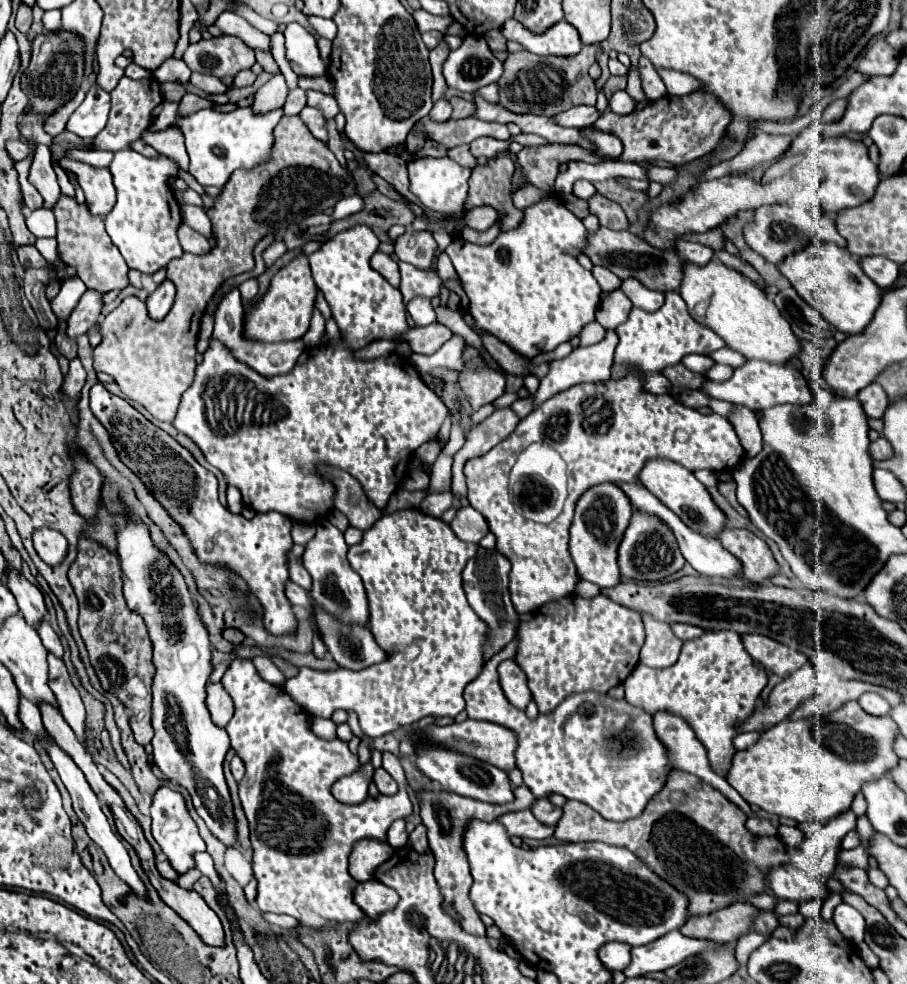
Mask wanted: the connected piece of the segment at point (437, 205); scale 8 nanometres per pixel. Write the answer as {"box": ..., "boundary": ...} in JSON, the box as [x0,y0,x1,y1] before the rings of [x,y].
{"box":[408,156,470,214],"boundary":[[[422,156],[408,162],[408,176],[410,176],[410,192],[432,212],[438,214],[456,214],[458,206],[464,206],[468,198],[468,178],[470,168],[456,164],[450,158],[432,158]]]}

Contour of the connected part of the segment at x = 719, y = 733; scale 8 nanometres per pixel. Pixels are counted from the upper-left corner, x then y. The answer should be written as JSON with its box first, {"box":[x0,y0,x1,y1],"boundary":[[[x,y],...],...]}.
{"box":[624,632,766,776],"boundary":[[[706,632],[702,638],[684,642],[678,662],[664,670],[638,664],[624,682],[626,702],[648,714],[672,712],[682,716],[704,744],[712,770],[726,776],[736,752],[734,738],[752,716],[756,698],[766,686],[766,672],[756,668],[738,632]]]}

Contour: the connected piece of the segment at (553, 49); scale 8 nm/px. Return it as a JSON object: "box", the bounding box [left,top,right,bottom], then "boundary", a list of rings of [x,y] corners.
{"box":[502,20,582,56],"boundary":[[[508,20],[508,24],[504,24],[504,28],[502,28],[502,34],[508,40],[516,40],[526,50],[530,50],[534,54],[540,54],[540,56],[548,56],[548,54],[572,56],[572,54],[578,54],[580,46],[582,46],[580,34],[566,20],[556,22],[554,26],[550,26],[542,34],[536,34],[536,32],[528,30],[518,20]]]}

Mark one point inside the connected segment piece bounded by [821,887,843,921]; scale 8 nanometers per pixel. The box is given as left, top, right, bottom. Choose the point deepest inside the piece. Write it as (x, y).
(827, 910)

